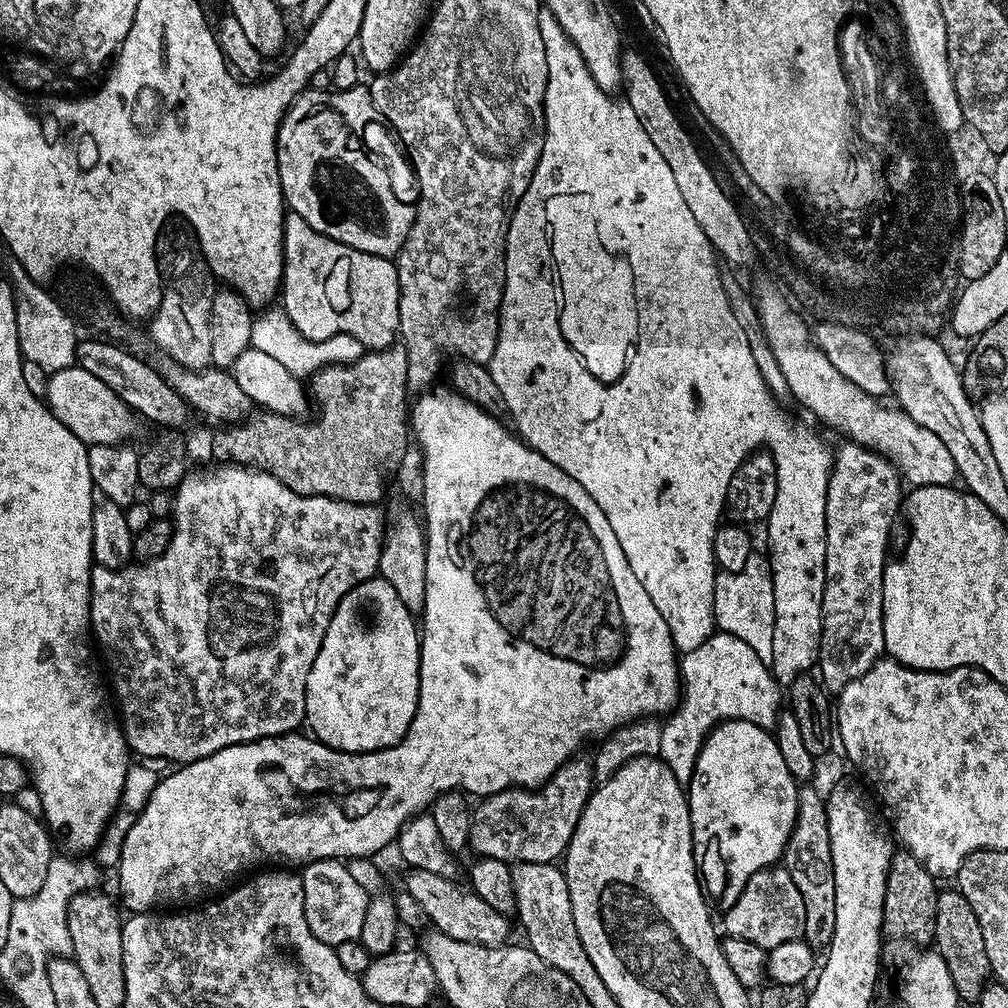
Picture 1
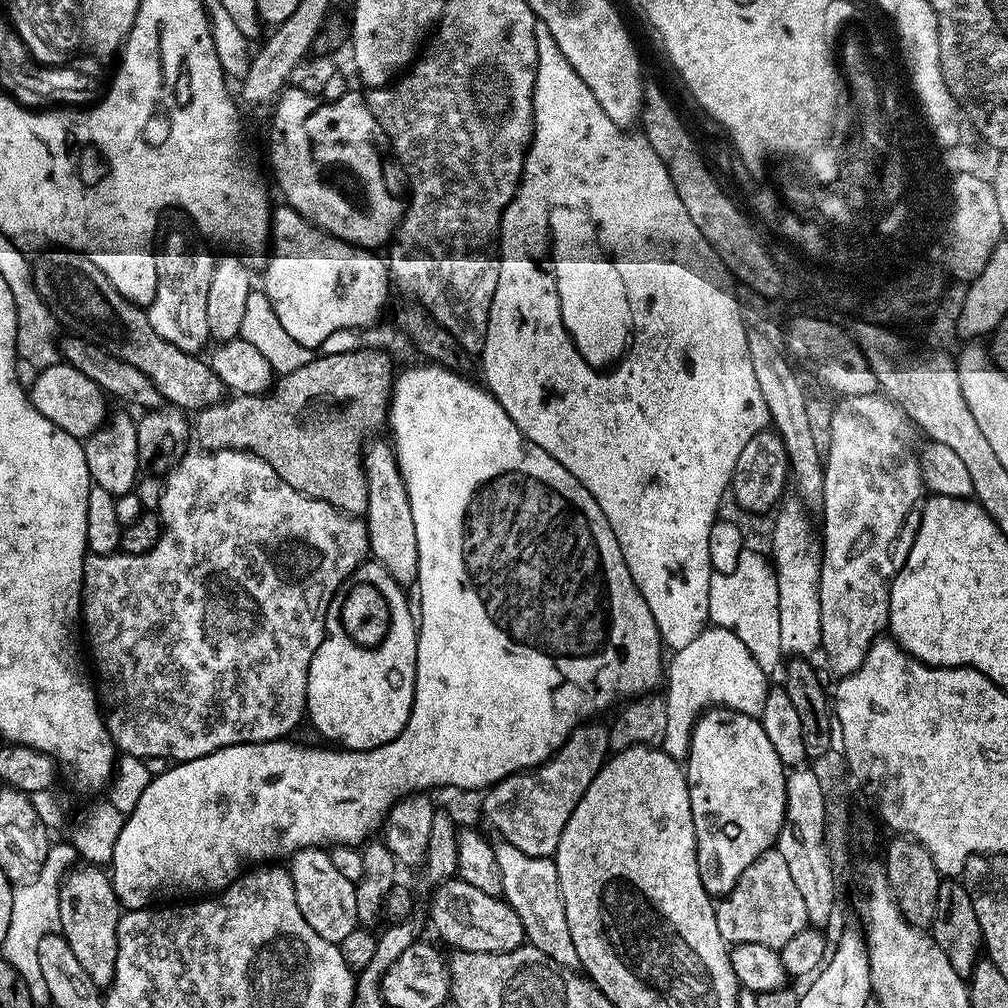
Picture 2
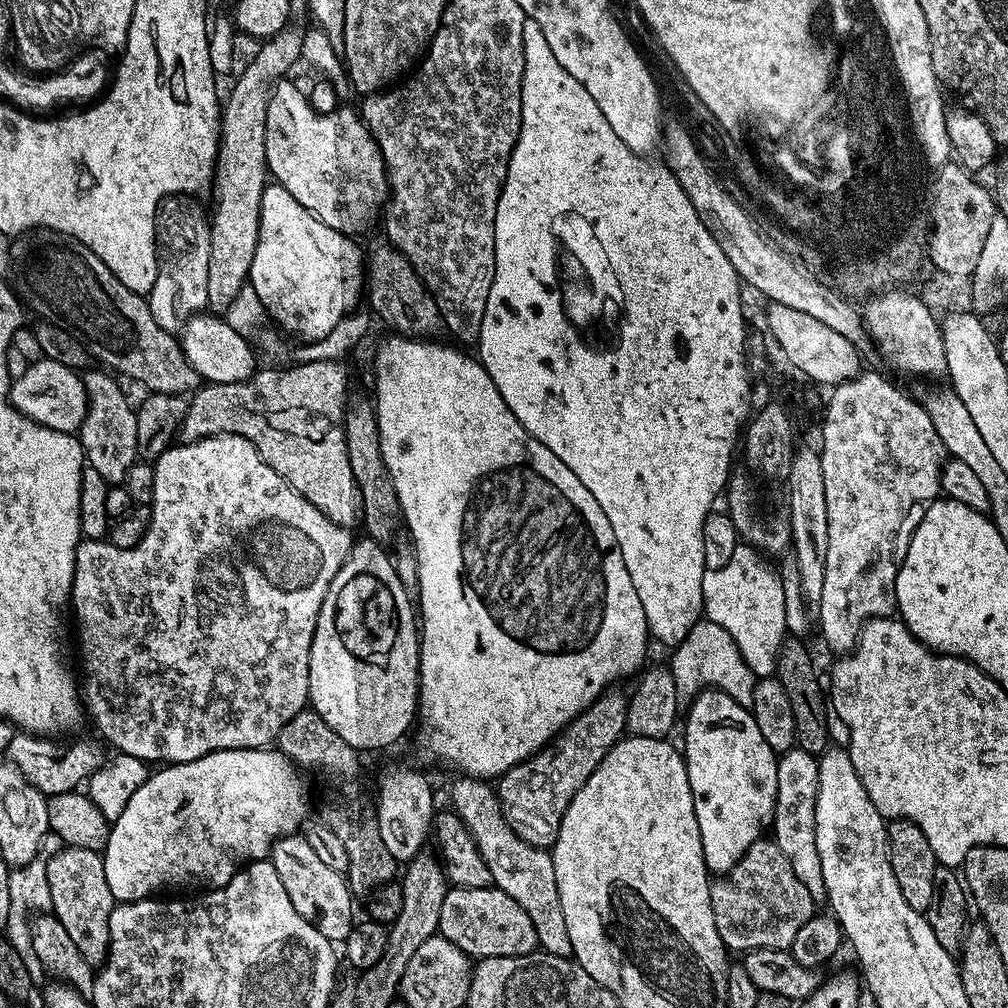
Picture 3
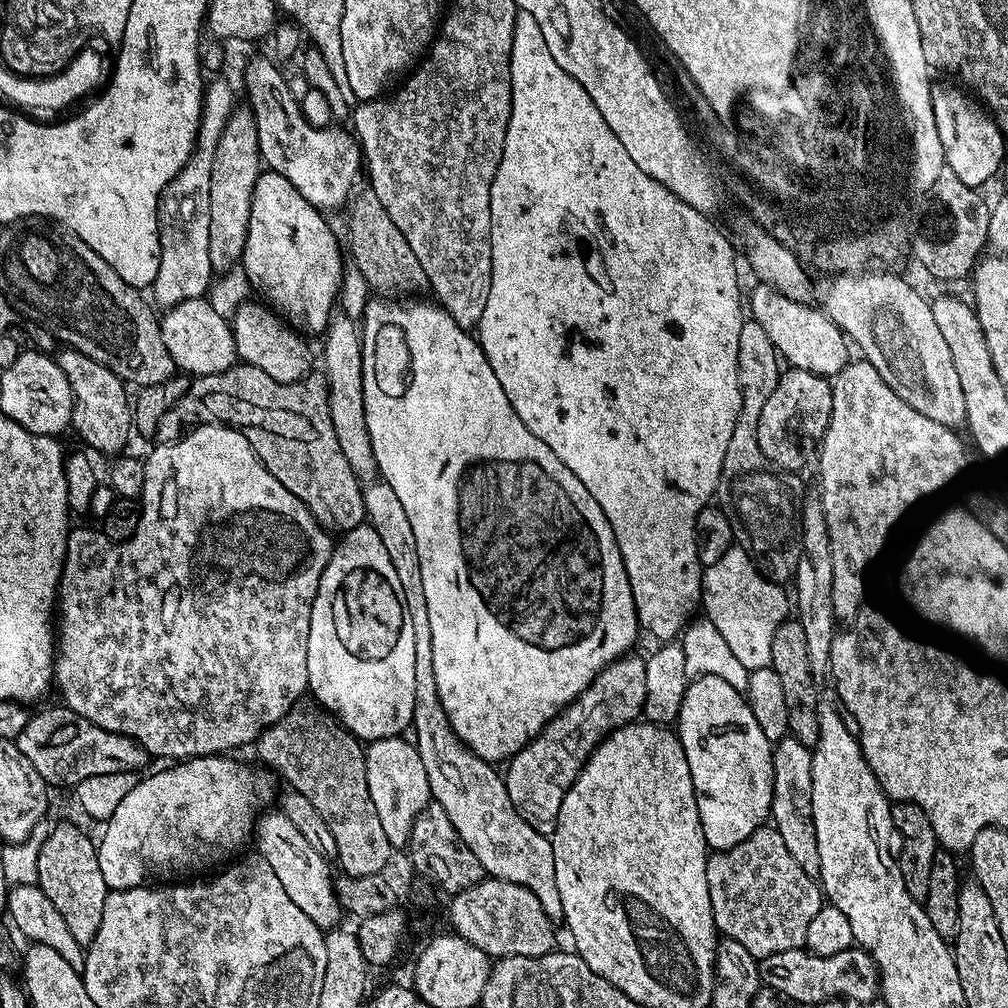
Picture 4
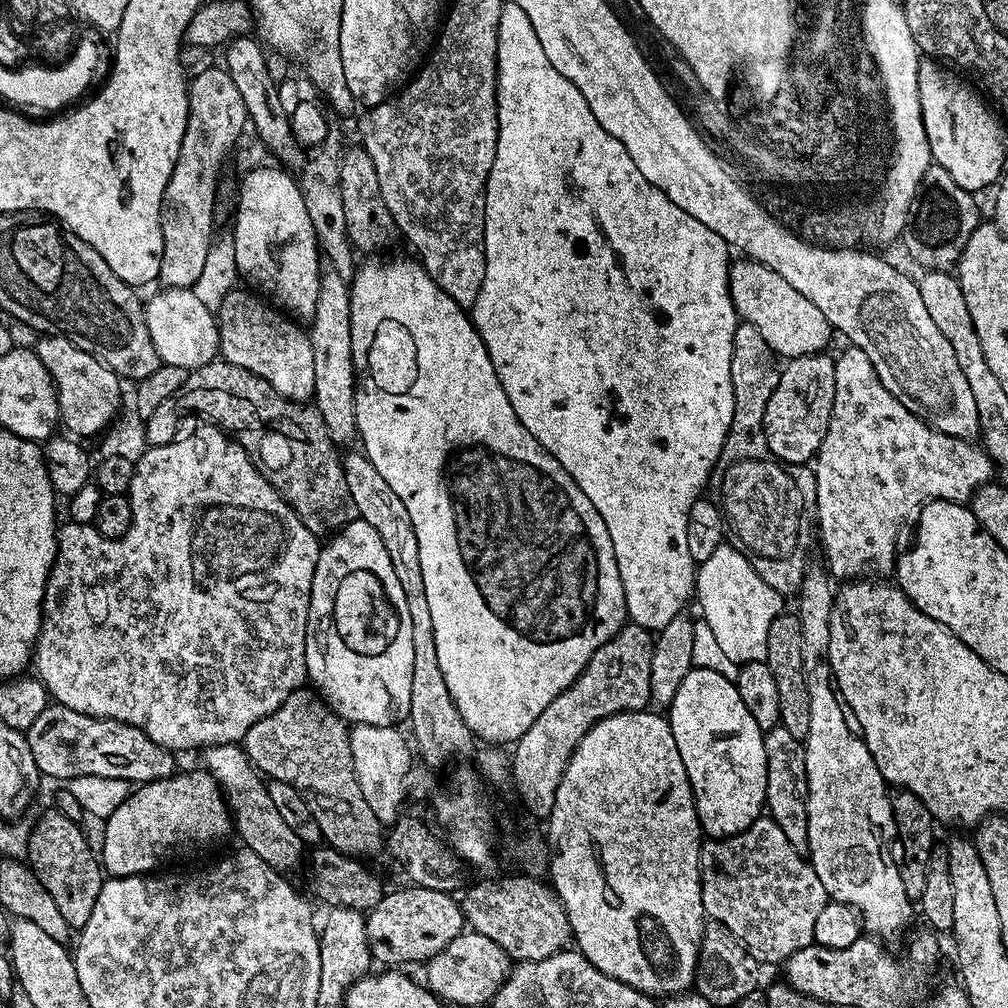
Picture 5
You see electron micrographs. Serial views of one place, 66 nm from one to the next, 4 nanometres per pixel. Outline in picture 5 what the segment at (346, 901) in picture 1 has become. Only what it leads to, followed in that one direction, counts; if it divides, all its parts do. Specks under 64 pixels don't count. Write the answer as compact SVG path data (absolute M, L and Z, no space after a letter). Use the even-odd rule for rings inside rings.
M216 744L213 748L203 749L202 756L203 767L220 783L220 790L224 793L225 801L234 817L235 835L244 839L243 847L258 854L264 864L281 874L287 873L287 868L298 867L300 859L303 856L305 859L306 845L278 814L278 809L268 793L267 783L262 779L261 773L256 771L243 747L240 744Z

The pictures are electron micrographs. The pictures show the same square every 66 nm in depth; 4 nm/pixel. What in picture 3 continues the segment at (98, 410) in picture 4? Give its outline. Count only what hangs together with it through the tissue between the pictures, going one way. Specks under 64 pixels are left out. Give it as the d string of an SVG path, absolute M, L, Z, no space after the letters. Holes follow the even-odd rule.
M91 370L85 371L82 376L86 388L88 409L86 410L86 418L82 422L82 426L78 433L80 445L84 447L84 458L87 467L98 470L98 474L102 474L102 478L109 486L120 486L127 481L130 466L137 463L138 460L136 454L136 447L138 446L136 408L134 404L128 401L127 394L120 389L119 382L121 383L121 381L117 379L115 375L109 374L104 370L99 370L100 372L90 371Z

